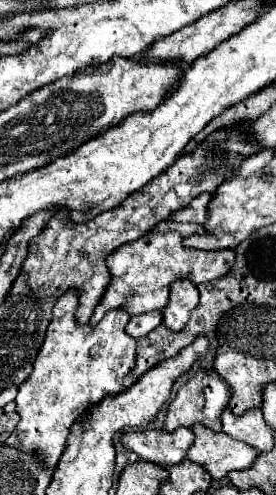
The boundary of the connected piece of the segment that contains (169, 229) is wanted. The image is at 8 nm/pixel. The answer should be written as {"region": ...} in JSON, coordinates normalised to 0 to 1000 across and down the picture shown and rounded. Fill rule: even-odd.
{"region":[[[601,444],[601,448],[565,453],[514,481],[413,505],[413,513],[384,521],[384,537],[399,545],[399,578],[384,594],[370,598],[370,610],[355,614],[355,626],[341,626],[319,655],[348,659],[391,626],[420,626],[420,622],[457,626],[471,638],[500,638],[551,626],[587,626],[609,610],[616,570],[645,562],[674,562],[703,574],[725,574],[725,570],[761,570],[826,554],[848,529],[848,509],[841,505],[732,509],[732,505],[667,501],[659,481],[696,477],[696,473],[732,473],[732,457]]]}

